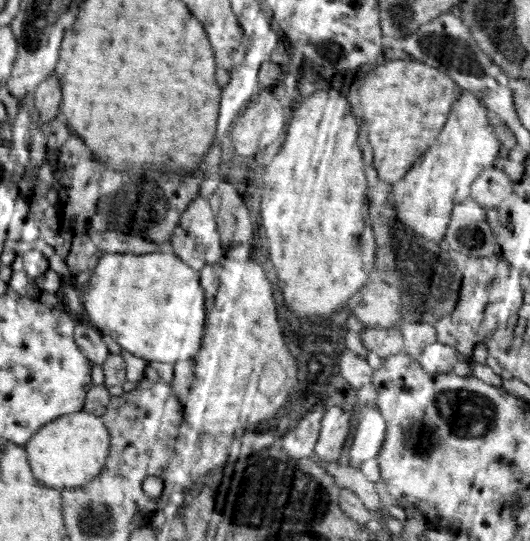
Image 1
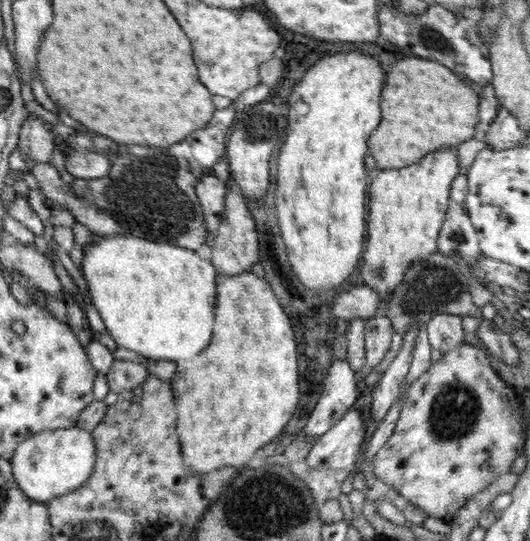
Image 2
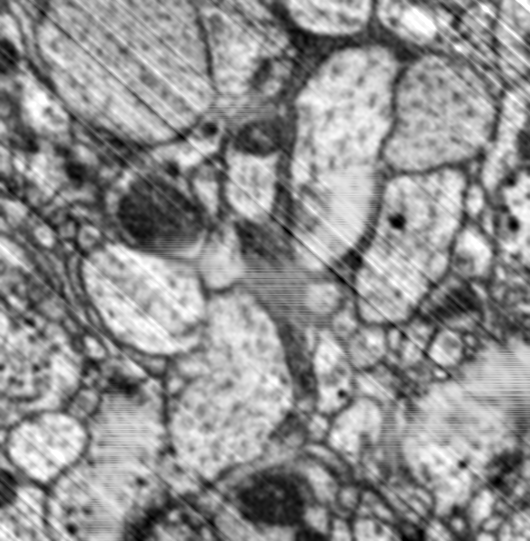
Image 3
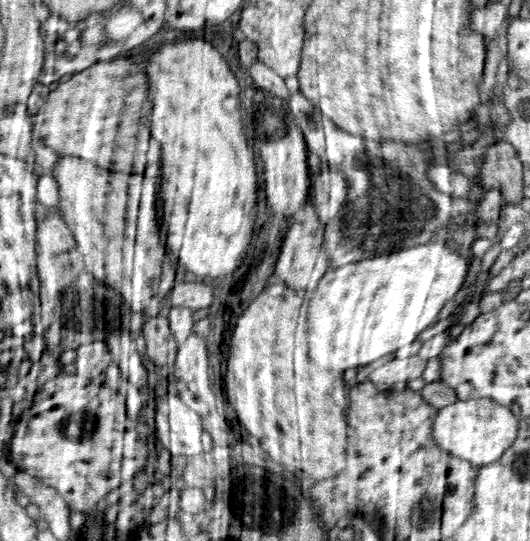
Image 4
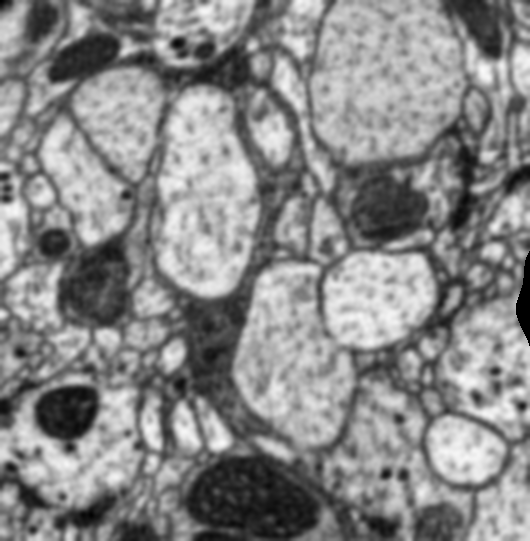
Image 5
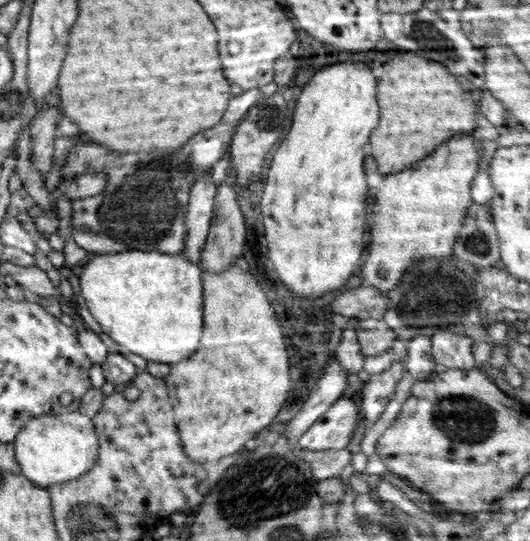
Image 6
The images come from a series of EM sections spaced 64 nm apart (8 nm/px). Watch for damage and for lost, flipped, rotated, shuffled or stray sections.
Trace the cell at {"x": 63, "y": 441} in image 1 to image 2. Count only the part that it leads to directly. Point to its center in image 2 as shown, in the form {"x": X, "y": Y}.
{"x": 50, "y": 463}

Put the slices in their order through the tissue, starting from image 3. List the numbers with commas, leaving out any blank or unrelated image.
3, 4, 2, 6, 5, 1

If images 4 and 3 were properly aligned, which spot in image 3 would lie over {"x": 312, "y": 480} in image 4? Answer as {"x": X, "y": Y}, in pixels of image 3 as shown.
{"x": 215, "y": 472}

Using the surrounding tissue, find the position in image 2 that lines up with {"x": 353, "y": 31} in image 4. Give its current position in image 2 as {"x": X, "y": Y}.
{"x": 139, "y": 53}

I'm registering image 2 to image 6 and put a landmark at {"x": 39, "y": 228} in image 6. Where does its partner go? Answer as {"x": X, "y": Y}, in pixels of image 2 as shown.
{"x": 42, "y": 201}

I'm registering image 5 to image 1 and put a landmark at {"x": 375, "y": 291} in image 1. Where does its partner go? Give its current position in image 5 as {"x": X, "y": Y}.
{"x": 149, "y": 287}

